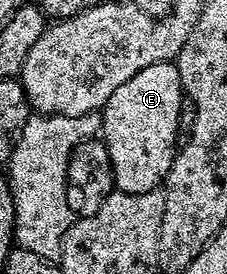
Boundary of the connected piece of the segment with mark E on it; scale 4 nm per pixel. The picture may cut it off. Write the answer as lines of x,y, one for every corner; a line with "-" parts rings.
159,61
150,67
142,67
134,79
126,79
102,110
102,140
110,155
112,180
115,188
122,193
145,193
159,189
164,184
164,176
170,171
172,158
177,156
178,111
180,110
180,72
175,61

